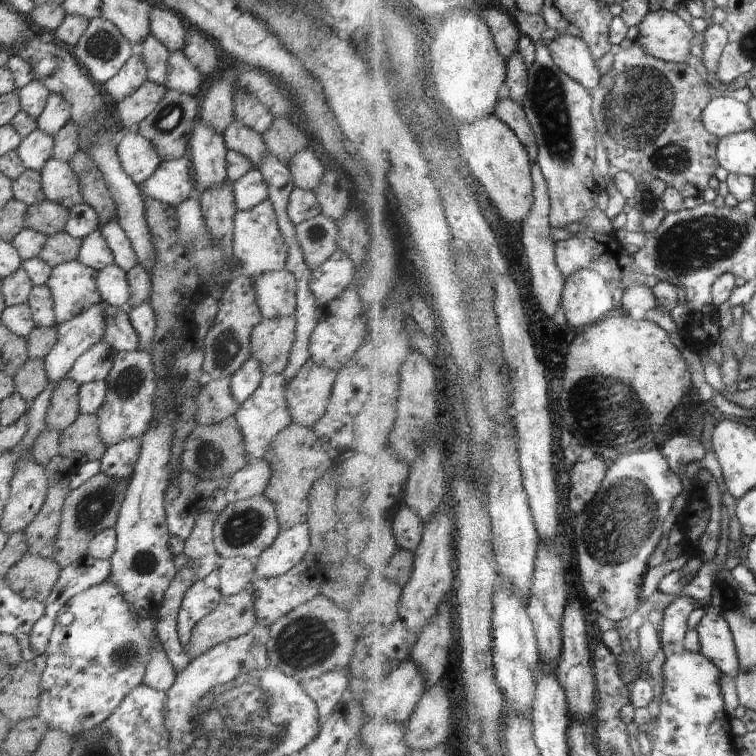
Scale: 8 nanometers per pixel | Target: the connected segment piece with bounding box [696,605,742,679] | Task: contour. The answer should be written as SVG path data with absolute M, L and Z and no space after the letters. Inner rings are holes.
M714 605L707 606L706 614L696 629L700 636L700 651L717 663L726 676L737 679L742 668L740 654L733 630L725 615Z

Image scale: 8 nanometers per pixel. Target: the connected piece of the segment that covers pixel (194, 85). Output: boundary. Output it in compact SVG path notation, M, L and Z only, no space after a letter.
M183 51L169 52L167 90L175 90L193 97L201 90L202 78Z

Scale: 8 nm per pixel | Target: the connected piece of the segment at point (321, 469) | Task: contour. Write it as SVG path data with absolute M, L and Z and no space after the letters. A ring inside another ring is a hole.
M296 422L281 430L270 443L264 460L272 472L263 494L274 504L280 529L289 529L294 525L307 522L309 512L308 494L312 484L321 477L327 477L332 459L324 451L312 428L300 426Z

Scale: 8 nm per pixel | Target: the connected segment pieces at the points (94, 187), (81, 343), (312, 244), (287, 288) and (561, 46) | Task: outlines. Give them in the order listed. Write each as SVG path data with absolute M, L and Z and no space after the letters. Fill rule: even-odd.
M78 149L69 165L78 178L82 200L97 214L98 229L108 224L112 218L117 218L116 205L104 182L103 174L87 152Z
M101 302L82 311L76 318L57 324L57 341L43 358L49 382L60 382L68 376L72 365L88 348L105 336L106 303Z
M322 214L297 224L294 230L296 242L300 244L302 256L311 271L318 270L319 266L338 249L336 223Z
M284 269L256 274L251 279L263 318L294 316L297 305L294 274Z
M562 34L549 47L553 51L557 65L574 80L581 82L588 90L599 88L602 74L596 66L593 51L585 38Z

